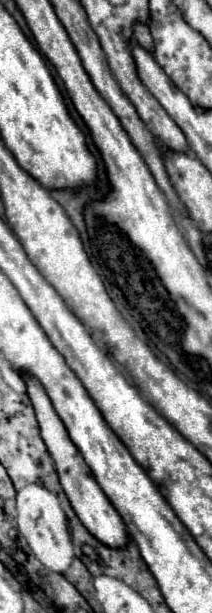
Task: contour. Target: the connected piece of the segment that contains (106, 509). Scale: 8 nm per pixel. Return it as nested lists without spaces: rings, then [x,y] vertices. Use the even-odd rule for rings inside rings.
[[[22,374],[24,382],[26,382],[26,388],[28,388],[28,398],[34,406],[34,412],[36,412],[36,418],[38,418],[38,426],[40,426],[40,432],[42,432],[42,438],[48,446],[48,452],[56,464],[56,470],[58,470],[58,478],[60,478],[60,484],[74,508],[74,512],[78,514],[80,522],[90,530],[90,534],[94,538],[98,538],[102,544],[106,546],[112,546],[112,548],[122,548],[126,546],[126,540],[128,540],[128,534],[126,534],[126,526],[124,526],[124,520],[120,518],[120,514],[116,512],[116,508],[110,504],[110,500],[106,498],[106,494],[102,492],[102,488],[98,486],[96,478],[92,476],[90,468],[86,466],[82,454],[78,452],[78,448],[74,446],[74,442],[70,440],[60,416],[56,414],[44,386],[38,382],[38,378],[34,378],[32,374]]]

